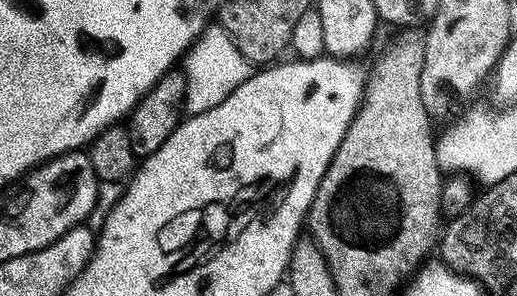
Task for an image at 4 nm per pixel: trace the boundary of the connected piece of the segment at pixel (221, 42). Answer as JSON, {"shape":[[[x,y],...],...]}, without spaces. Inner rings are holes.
{"shape":[[[218,25],[205,27],[200,36],[193,41],[182,60],[182,70],[184,76],[188,78],[186,100],[188,115],[206,113],[214,109],[222,101],[226,101],[226,97],[230,97],[230,93],[234,93],[234,89],[238,89],[238,85],[242,85],[254,73],[253,66],[242,57],[242,53],[238,53],[226,29]]]}

